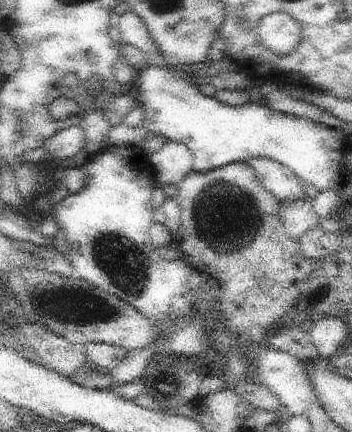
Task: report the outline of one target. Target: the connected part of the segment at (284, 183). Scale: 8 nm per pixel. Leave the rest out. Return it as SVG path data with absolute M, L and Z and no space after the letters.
M264 156L250 158L247 162L254 168L260 183L279 200L311 196L311 191L302 187L296 174L283 163Z

